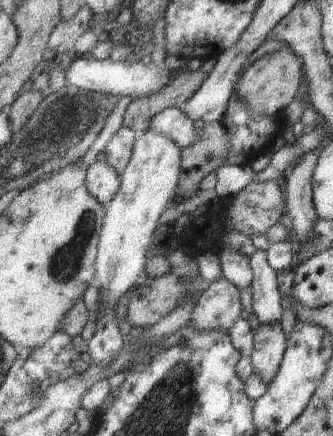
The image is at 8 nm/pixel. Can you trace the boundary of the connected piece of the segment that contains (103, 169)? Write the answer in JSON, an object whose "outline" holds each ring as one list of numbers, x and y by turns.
{"outline":[[94,162,88,167,85,186,87,186,89,194,95,196,101,204,108,206,115,198,115,194,119,192,120,174,117,174,108,162]]}

